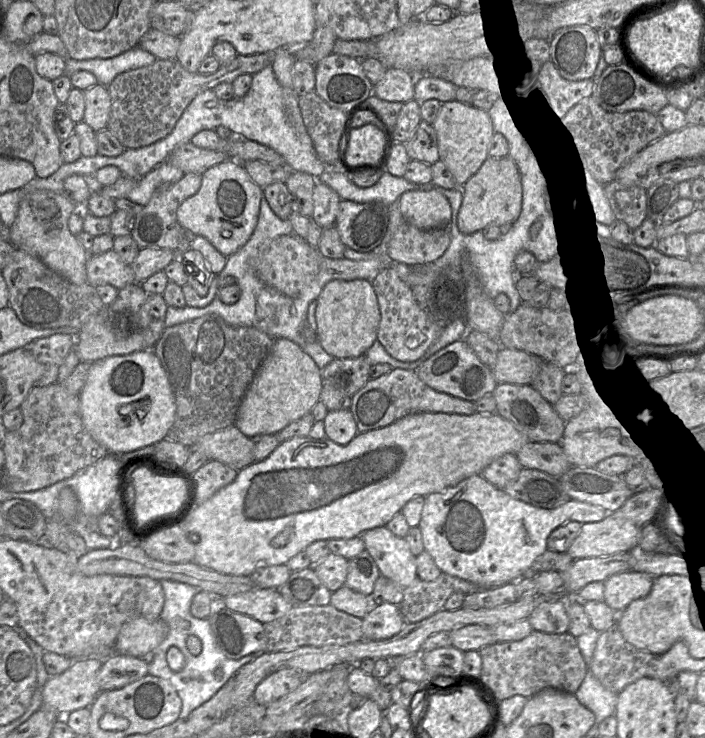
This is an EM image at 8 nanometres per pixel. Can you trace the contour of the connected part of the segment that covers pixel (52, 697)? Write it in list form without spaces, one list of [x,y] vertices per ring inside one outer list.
[[[99,658],[76,659],[67,670],[49,677],[42,689],[43,708],[65,716],[74,710],[90,707],[100,693],[97,674],[102,661]]]

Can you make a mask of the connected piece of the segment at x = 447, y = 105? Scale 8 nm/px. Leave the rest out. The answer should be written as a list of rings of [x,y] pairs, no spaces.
[[[453,100],[442,103],[432,126],[437,135],[439,160],[451,171],[458,188],[462,189],[489,156],[489,145],[495,133],[490,116],[484,110]]]

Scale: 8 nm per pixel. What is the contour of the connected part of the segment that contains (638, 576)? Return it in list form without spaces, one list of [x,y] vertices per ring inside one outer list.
[[[636,571],[615,574],[604,582],[604,602],[616,613],[621,613],[632,601],[651,592],[653,579],[646,573]]]

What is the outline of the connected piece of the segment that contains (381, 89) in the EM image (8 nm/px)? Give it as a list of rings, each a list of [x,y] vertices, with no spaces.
[[[387,68],[384,77],[373,86],[373,94],[389,102],[406,103],[414,99],[415,79],[404,70]]]

